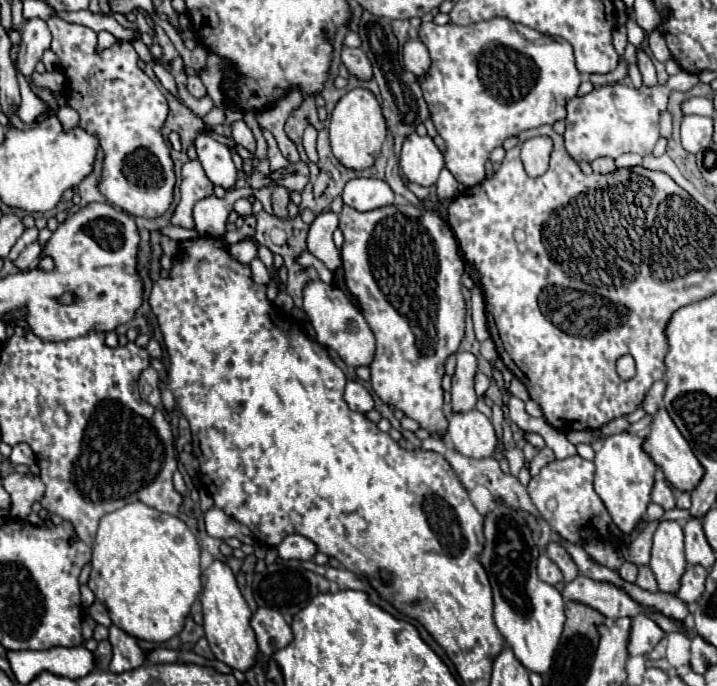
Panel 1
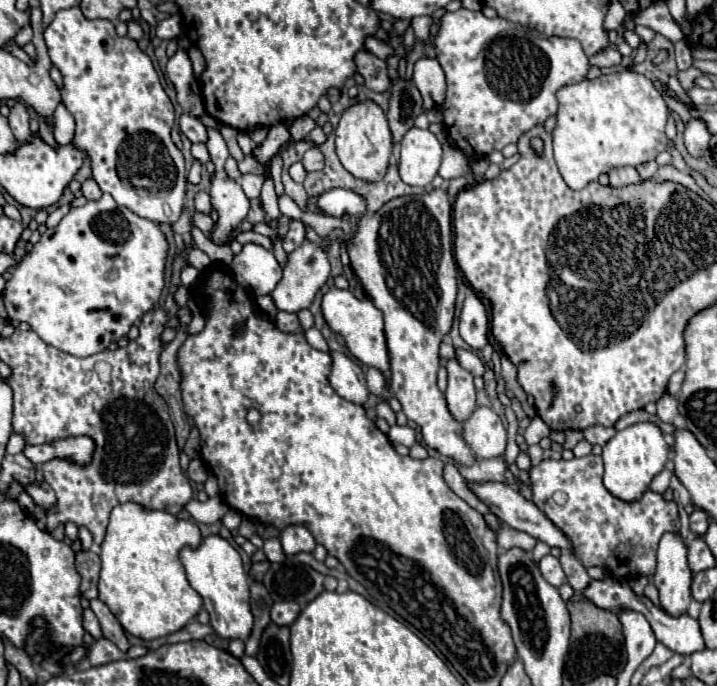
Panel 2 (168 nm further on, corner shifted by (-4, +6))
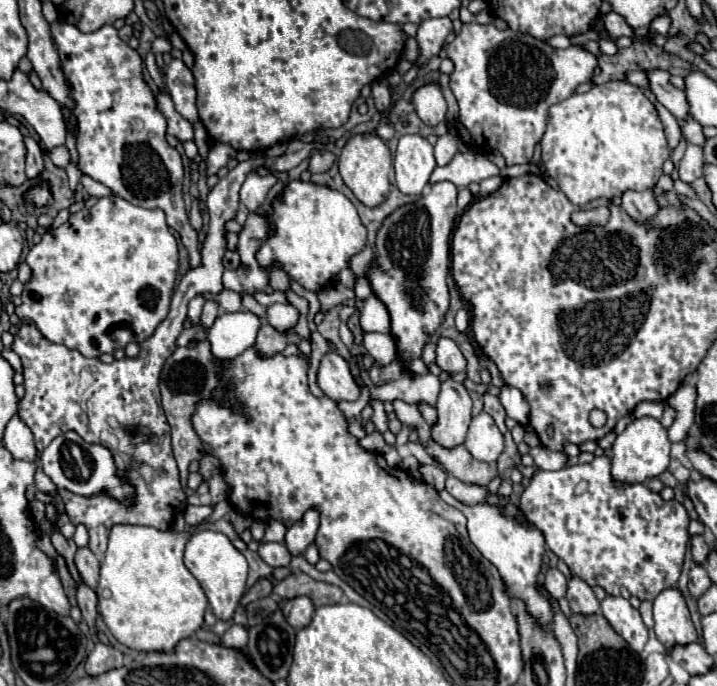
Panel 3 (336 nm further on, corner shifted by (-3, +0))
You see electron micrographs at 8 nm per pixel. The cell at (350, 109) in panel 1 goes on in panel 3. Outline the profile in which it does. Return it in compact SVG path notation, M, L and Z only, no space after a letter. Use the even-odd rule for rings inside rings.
M369 131L369 133L351 135L337 159L337 165L339 165L339 173L345 181L345 185L353 191L353 195L363 205L375 207L389 195L389 187L391 187L389 169L393 165L393 155L391 155L387 143L377 133Z

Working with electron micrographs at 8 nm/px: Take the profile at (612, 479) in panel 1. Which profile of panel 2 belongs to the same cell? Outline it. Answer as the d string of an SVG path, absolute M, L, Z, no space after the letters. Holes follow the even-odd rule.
M650 421L634 423L630 427L618 431L604 445L604 453L602 453L604 467L606 467L606 471L604 471L606 489L622 501L636 501L648 489L650 481L664 469L668 451L670 451L670 447L664 441L664 435L656 423L650 423Z

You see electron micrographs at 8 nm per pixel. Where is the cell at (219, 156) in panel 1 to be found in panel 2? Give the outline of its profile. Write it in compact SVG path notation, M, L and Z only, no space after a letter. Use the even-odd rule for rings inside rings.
M184 113L184 115L180 117L180 131L182 131L192 143L206 143L206 127L204 127L198 119L190 117L188 113Z

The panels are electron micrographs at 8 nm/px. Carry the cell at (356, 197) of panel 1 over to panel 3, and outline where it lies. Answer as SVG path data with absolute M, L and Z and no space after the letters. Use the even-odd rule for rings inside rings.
M291 181L291 183L283 189L283 195L281 195L279 199L273 201L273 213L271 213L271 217L273 217L273 221L275 221L275 233L269 235L269 239L267 239L267 241L263 243L263 247L259 249L259 253L257 253L257 261L259 261L259 265L261 265L261 267L271 267L273 261L279 261L279 263L283 265L283 269L287 271L287 275L293 277L301 287L305 287L305 289L309 289L309 291L319 291L319 289L323 289L323 287L333 285L333 283L335 283L335 275L337 275L343 267L349 267L349 257L355 255L357 251L361 251L363 245L365 245L365 239L367 239L367 229L361 225L355 205L353 205L353 203L351 203L343 193L337 193L337 191L329 189L329 187L321 187L321 185L315 185L315 183Z

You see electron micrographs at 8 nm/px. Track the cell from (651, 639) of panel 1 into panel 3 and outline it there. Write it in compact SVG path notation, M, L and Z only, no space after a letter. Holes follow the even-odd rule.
M605 597L601 601L601 607L603 607L603 615L605 619L611 623L611 627L627 641L627 645L641 653L643 647L647 645L647 627L641 619L641 613L631 607L631 603L623 597Z

